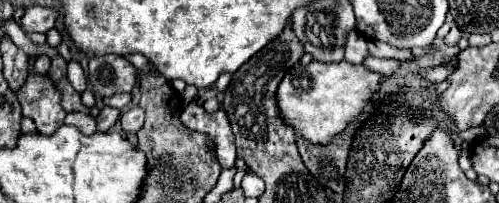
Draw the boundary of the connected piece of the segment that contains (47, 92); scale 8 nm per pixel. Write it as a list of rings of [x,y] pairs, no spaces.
[[[46,55],[36,59],[36,75],[30,75],[24,87],[18,91],[22,113],[32,117],[40,135],[52,135],[64,125],[66,111],[60,105],[60,93],[54,91],[54,83],[48,77],[50,59]]]

